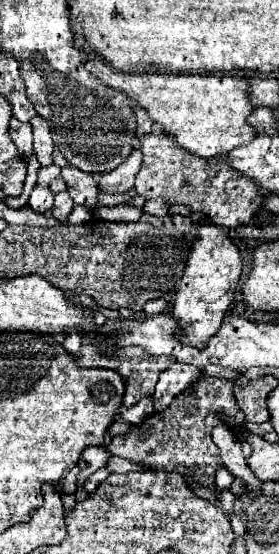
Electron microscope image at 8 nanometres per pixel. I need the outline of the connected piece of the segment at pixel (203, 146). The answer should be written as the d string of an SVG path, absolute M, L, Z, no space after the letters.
M88 53L88 71L94 73L104 85L114 87L130 97L134 107L142 107L150 121L160 125L162 131L172 137L182 149L198 155L198 157L216 157L226 155L238 145L246 145L256 135L256 129L252 129L246 123L246 117L252 113L252 103L246 97L248 83L242 77L228 77L228 75L166 75L166 73L122 73L114 71L108 63L102 63L100 59L92 57L94 53Z

